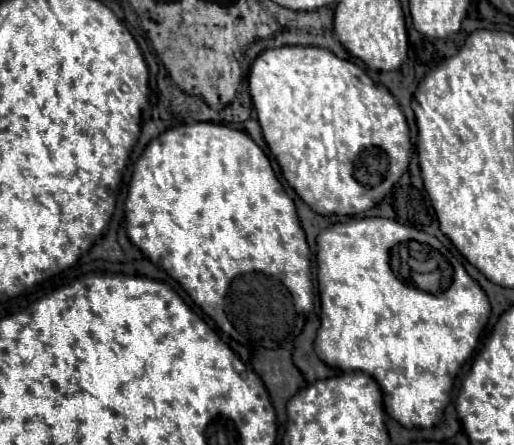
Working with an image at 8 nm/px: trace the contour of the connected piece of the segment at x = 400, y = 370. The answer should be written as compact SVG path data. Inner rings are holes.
M373 216L373 218L353 218L353 220L347 220L347 222L337 222L337 224L329 226L327 230L319 232L319 236L317 236L317 282L319 282L319 294L321 294L321 325L319 330L317 330L317 338L315 338L315 352L317 352L317 356L327 366L341 368L345 372L361 371L371 374L377 380L377 384L381 386L381 390L383 390L383 378L385 378L385 410L397 422L401 422L405 428L417 428L417 426L419 428L431 428L431 426L435 426L441 420L441 414L443 414L445 404L449 400L453 378L457 376L461 364L467 358L473 356L491 314L491 306L489 306L489 300L487 300L485 292L467 274L463 264L459 260L455 260L449 252L445 252L445 246L435 236L431 236L431 234L427 234L423 230L417 230L417 228L411 228L411 226L403 226L397 220L389 220L389 218L377 218L377 216ZM405 240L417 240L421 244L427 244L427 246L431 246L433 250L437 250L443 256L443 262L439 262L437 268L431 270L431 278L409 278L409 286L403 284L393 274L391 264L389 264L391 248L395 244L399 244L399 242L405 242Z

